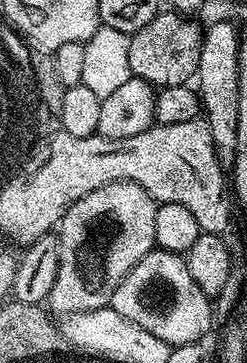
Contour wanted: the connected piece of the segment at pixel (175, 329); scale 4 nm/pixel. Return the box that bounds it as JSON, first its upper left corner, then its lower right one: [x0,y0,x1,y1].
[109,249,213,347]

